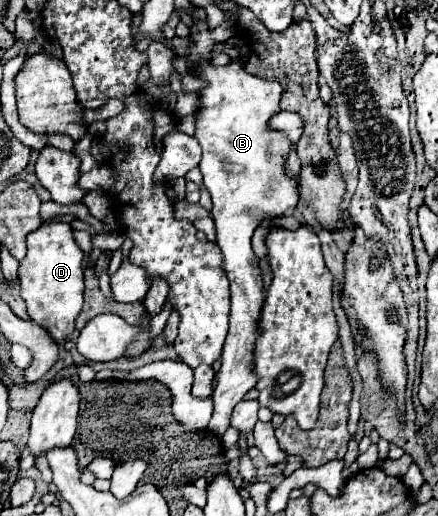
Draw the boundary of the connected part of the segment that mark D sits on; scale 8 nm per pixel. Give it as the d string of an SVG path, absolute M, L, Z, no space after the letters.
M43 224L27 236L27 256L19 264L19 282L31 320L43 326L53 340L67 338L75 330L75 318L83 306L83 250L75 244L69 224Z

